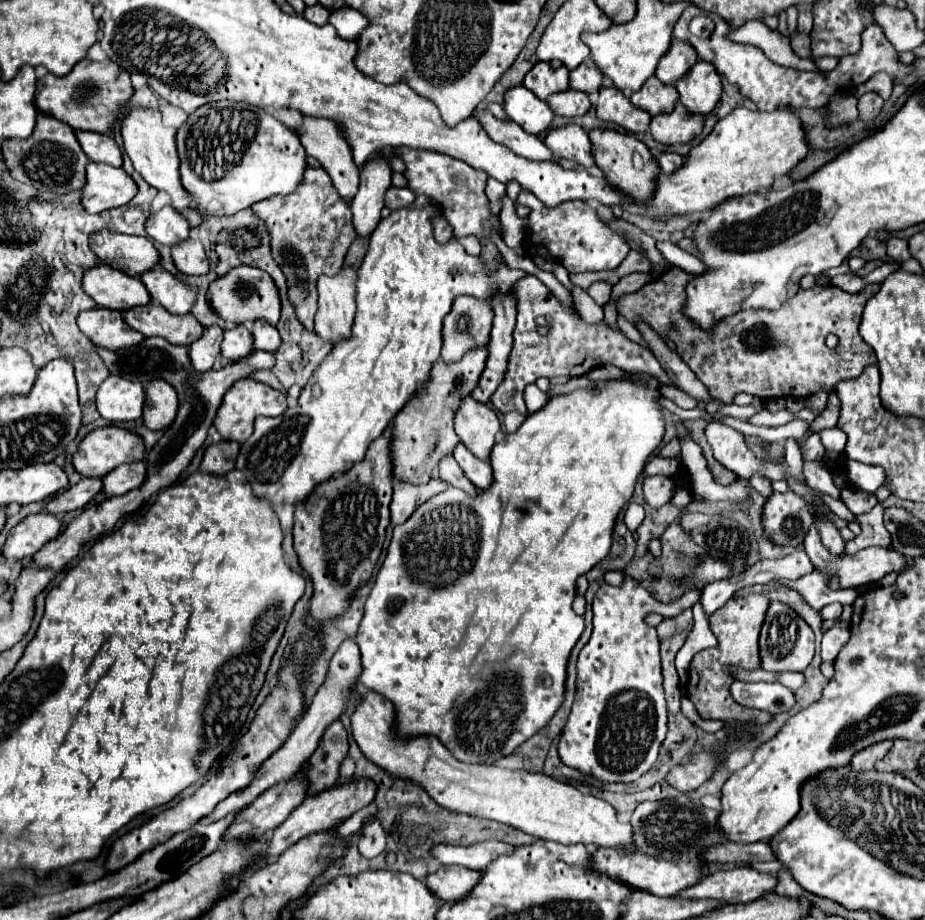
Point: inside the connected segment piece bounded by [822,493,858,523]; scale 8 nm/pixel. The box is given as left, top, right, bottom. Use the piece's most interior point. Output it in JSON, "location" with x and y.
{"location":[836,506]}

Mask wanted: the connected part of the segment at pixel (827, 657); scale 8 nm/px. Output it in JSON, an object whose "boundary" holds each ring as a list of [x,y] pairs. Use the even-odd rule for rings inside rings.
{"boundary":[[[834,625],[832,631],[824,633],[824,637],[822,637],[822,661],[832,663],[840,651],[840,647],[848,641],[848,637],[850,637],[848,625]]]}

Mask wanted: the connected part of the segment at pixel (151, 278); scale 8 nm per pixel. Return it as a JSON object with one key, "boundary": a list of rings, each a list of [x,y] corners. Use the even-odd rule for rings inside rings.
{"boundary":[[[156,267],[152,271],[146,271],[142,277],[142,283],[150,291],[150,297],[160,303],[164,309],[168,309],[174,315],[186,315],[192,311],[198,287],[188,285],[174,277],[164,267]]]}

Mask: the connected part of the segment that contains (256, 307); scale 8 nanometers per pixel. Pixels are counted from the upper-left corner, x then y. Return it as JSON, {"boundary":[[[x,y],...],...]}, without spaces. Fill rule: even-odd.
{"boundary":[[[236,267],[234,271],[226,273],[224,277],[218,277],[210,289],[208,289],[208,297],[210,297],[210,305],[212,309],[216,309],[216,313],[224,319],[224,321],[232,321],[232,323],[246,323],[246,321],[256,321],[256,319],[266,319],[268,323],[276,325],[280,319],[280,311],[282,311],[282,301],[280,301],[280,293],[278,287],[274,283],[274,279],[256,267]]]}

